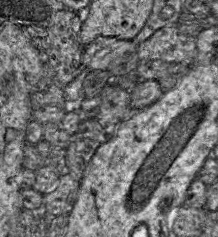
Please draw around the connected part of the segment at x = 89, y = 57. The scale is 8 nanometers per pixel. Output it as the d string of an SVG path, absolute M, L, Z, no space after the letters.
M99 36L84 47L82 64L89 70L107 70L115 59L136 52L137 46L132 40Z

